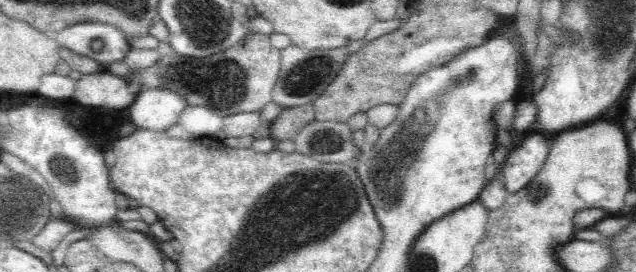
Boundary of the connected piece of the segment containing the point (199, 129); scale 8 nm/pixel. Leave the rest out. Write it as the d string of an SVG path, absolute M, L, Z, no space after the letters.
M187 105L178 123L187 132L191 132L195 137L211 137L218 130L222 130L224 117L210 111L208 108L195 105Z

